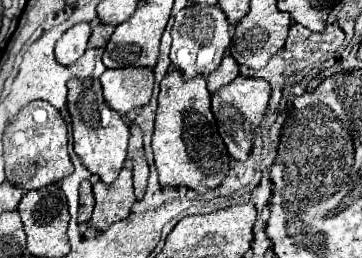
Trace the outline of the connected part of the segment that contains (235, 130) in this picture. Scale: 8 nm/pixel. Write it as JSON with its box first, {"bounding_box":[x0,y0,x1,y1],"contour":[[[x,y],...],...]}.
{"bounding_box":[211,76,271,160],"contour":[[[237,76],[231,84],[223,86],[221,92],[215,92],[211,96],[211,110],[213,110],[213,116],[217,120],[217,130],[225,142],[231,158],[247,160],[251,146],[253,146],[255,128],[259,126],[259,122],[267,110],[269,96],[271,96],[271,88],[265,80],[245,78],[245,76]]]}

